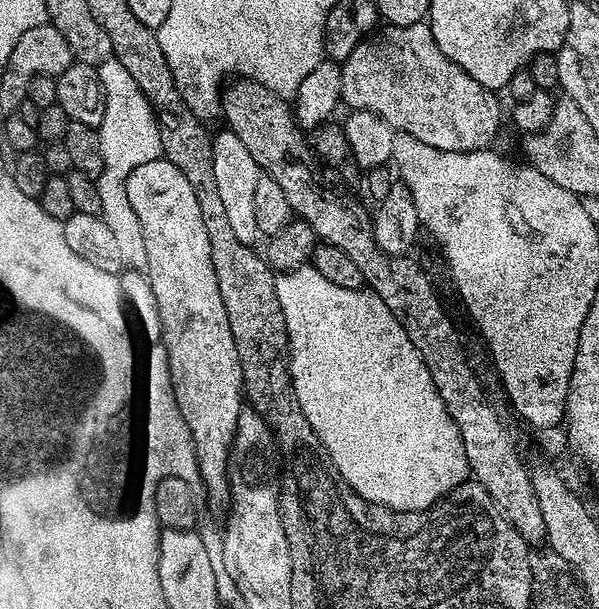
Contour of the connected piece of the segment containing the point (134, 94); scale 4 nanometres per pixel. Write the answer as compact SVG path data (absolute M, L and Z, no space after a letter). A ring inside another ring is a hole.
M110 59L96 66L96 70L101 88L105 91L105 114L99 126L105 166L100 177L96 178L101 200L99 216L105 220L107 228L117 240L122 258L141 259L145 255L143 227L139 227L139 219L135 211L131 211L131 203L127 201L125 180L127 175L131 175L131 171L135 171L135 167L139 167L139 163L151 163L162 156L157 115L143 95L139 83L130 80L129 73L121 66L120 61ZM121 81L129 82L121 86Z

